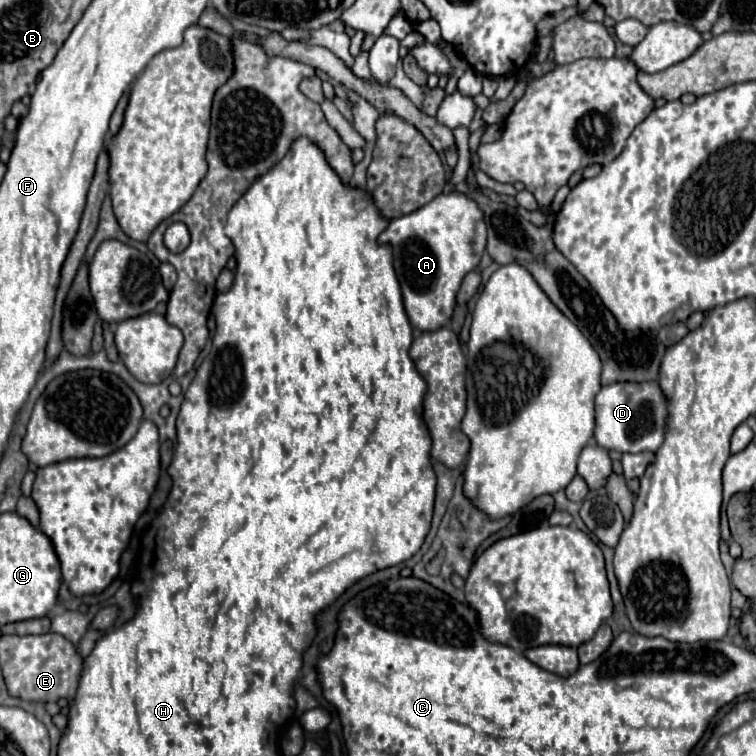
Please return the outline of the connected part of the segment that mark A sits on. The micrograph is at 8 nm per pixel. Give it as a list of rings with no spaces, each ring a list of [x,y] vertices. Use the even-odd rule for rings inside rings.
[[[460,192],[440,194],[416,212],[394,218],[378,240],[392,244],[394,268],[410,324],[422,332],[450,324],[460,284],[478,266],[486,248],[486,224],[478,204]]]

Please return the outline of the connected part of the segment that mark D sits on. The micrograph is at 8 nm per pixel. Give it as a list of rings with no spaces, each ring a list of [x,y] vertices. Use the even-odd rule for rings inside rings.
[[[616,382],[602,386],[596,396],[596,432],[598,446],[616,452],[656,452],[664,440],[666,400],[656,382],[636,386],[632,382]]]

